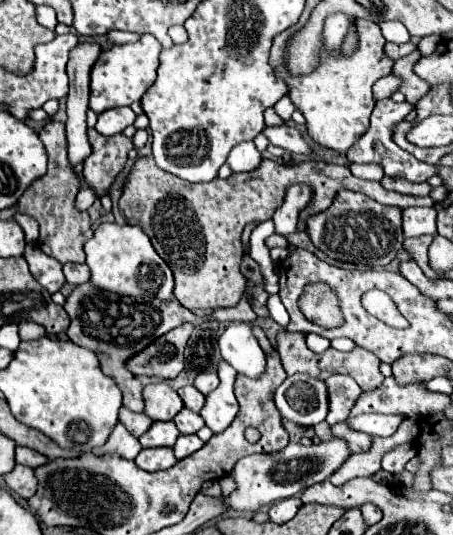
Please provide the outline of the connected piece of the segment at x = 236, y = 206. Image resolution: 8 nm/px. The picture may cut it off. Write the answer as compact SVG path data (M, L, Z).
M151 155L147 157L139 157L127 177L123 195L119 199L119 209L121 215L127 219L129 225L139 225L151 239L155 251L165 259L165 263L171 267L173 275L175 275L175 299L187 307L187 309L219 309L219 307L233 307L239 303L247 279L241 275L239 265L243 259L243 247L241 247L241 233L243 229L253 223L253 221L267 221L273 217L275 209L279 209L283 205L285 193L291 185L309 185L311 187L311 201L301 209L299 213L299 223L297 223L297 231L305 231L307 229L307 217L325 211L339 189L355 189L361 191L365 195L369 195L371 199L383 203L383 205L395 205L395 207L431 207L433 199L431 197L407 197L395 191L387 191L383 189L381 183L373 183L373 181L365 181L355 177L349 167L343 165L331 165L331 163L323 163L323 161L301 161L297 165L285 165L285 163L277 163L273 159L263 159L259 163L257 169L247 171L247 173L233 173L227 179L219 179L215 177L209 183L189 183L185 179L179 179L175 175L169 175L167 171L159 169L153 161Z

